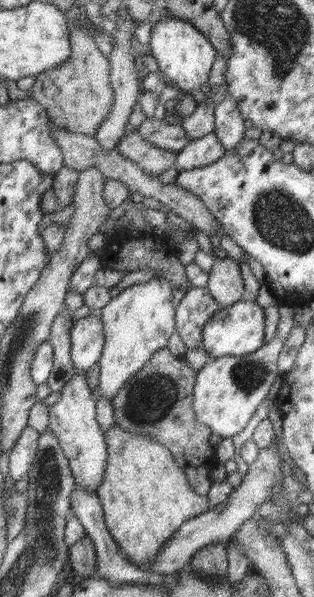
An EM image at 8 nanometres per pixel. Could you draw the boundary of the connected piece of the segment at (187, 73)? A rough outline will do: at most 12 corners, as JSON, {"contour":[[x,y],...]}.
{"contour":[[158,21],[151,55],[178,91],[201,89],[216,52],[194,25]]}

